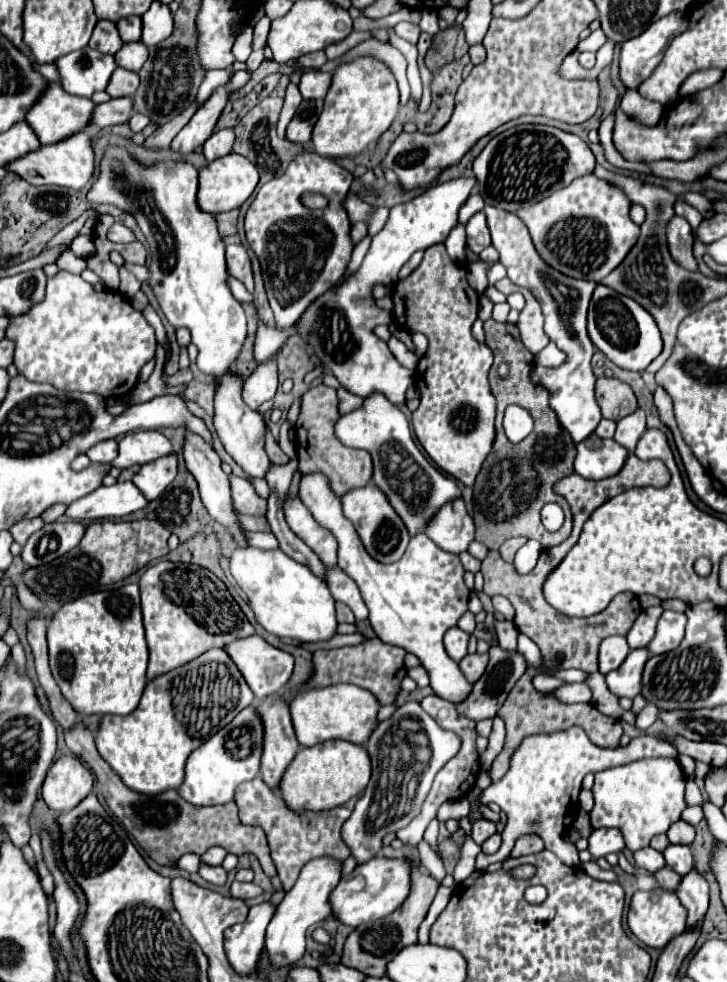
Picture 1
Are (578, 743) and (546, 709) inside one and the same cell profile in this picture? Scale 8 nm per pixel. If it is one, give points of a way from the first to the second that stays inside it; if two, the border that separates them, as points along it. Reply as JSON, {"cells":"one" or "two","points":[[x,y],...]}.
{"cells":"two","points":[[502,778],[509,770],[516,748],[528,736],[553,734],[569,730],[573,727],[580,727],[584,729],[590,740]]}

